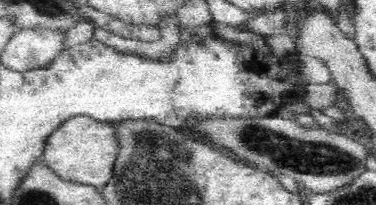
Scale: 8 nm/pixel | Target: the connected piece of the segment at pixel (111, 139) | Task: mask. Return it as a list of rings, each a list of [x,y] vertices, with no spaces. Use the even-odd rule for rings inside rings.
[[[75,116],[51,133],[42,159],[59,177],[101,189],[114,176],[121,151],[121,142],[112,123],[100,122],[89,116]]]

